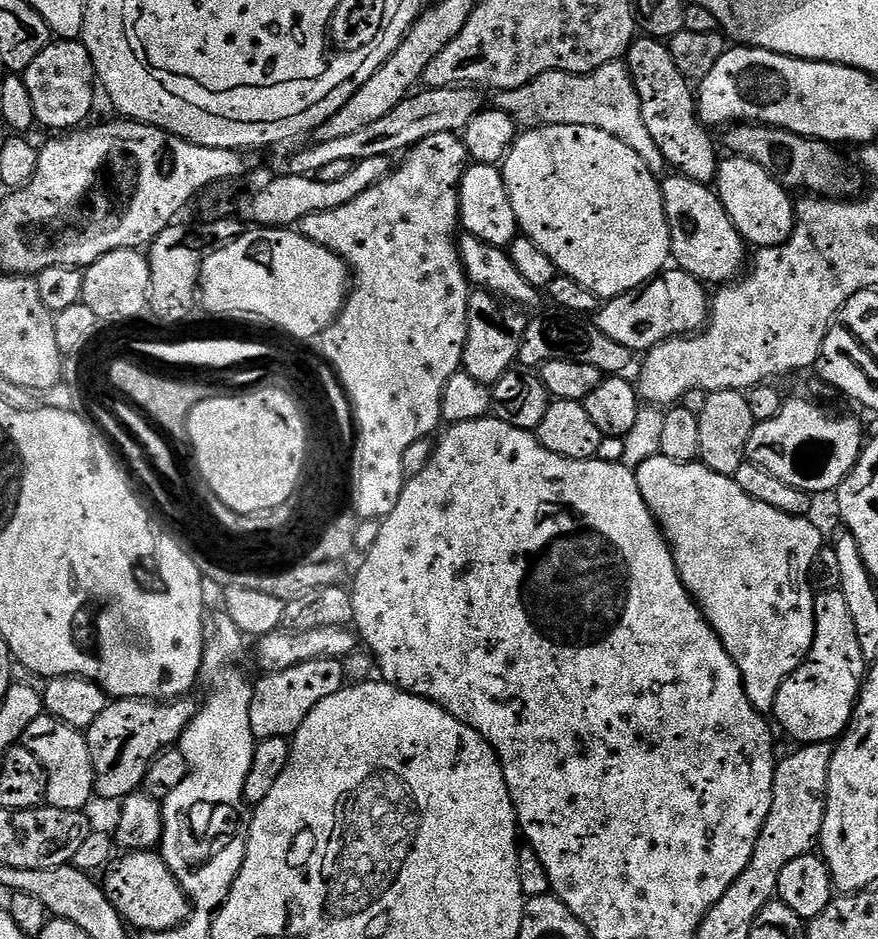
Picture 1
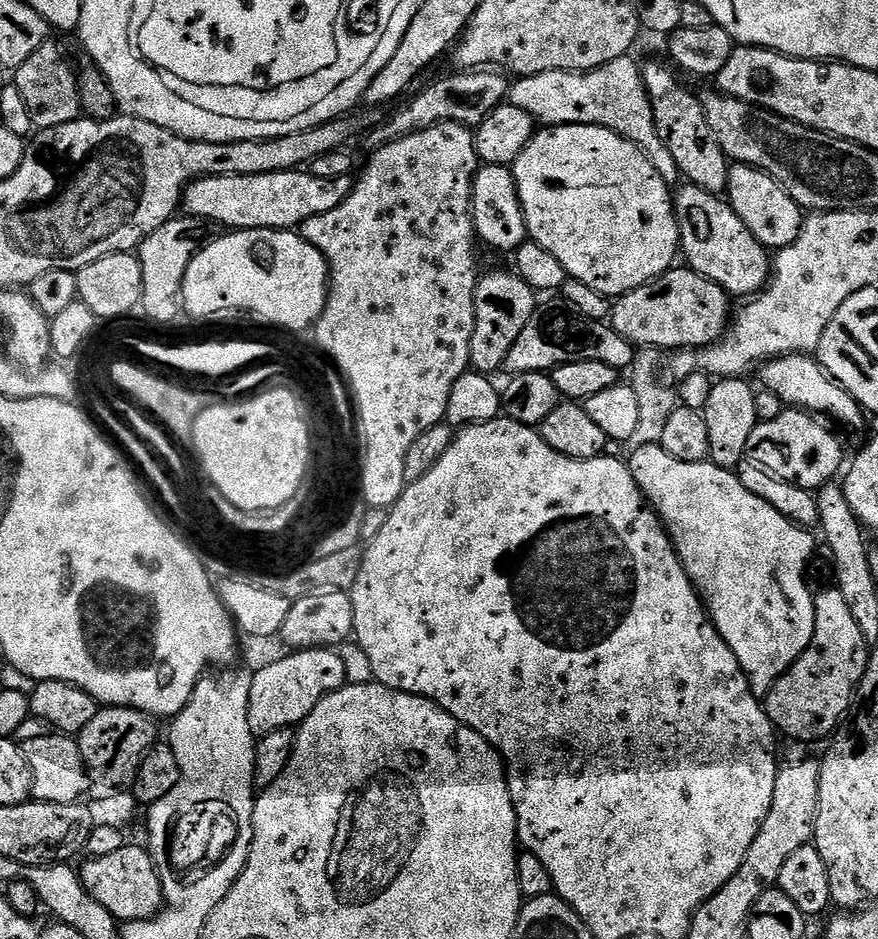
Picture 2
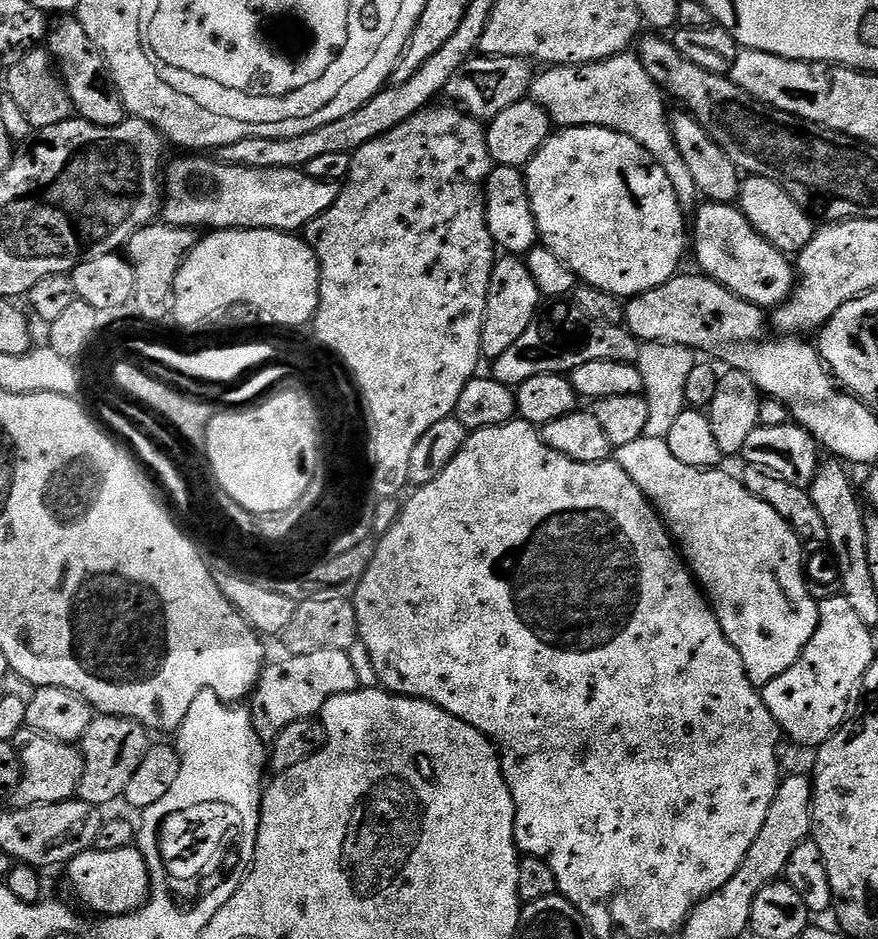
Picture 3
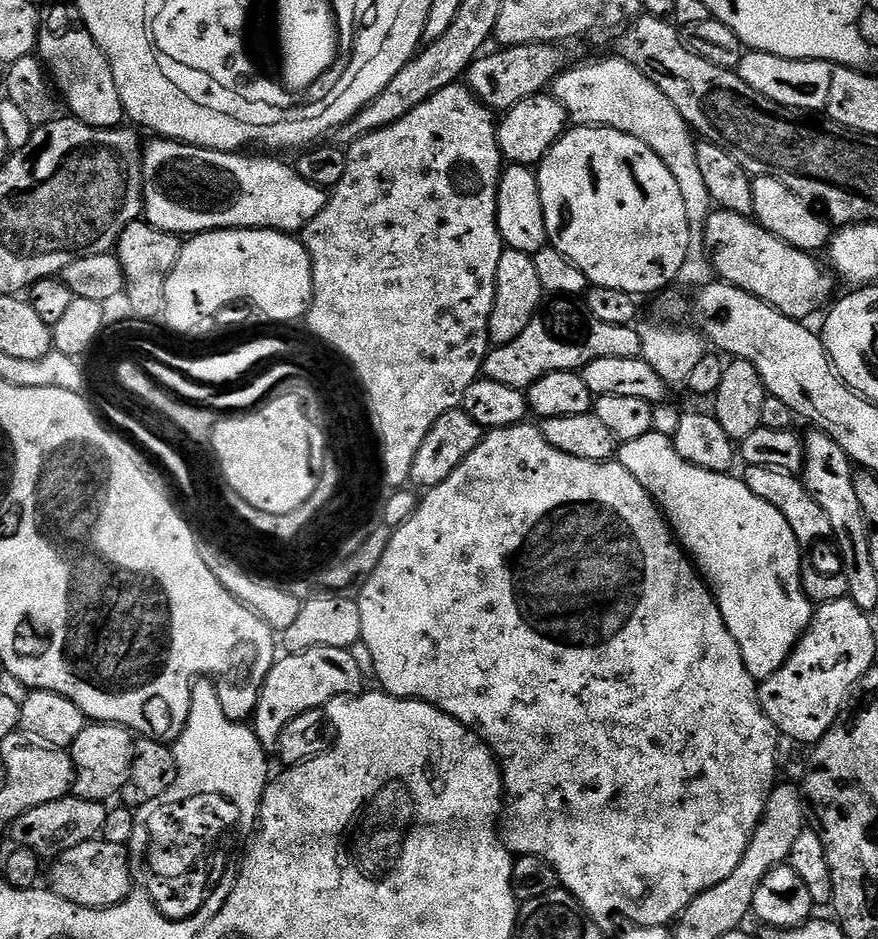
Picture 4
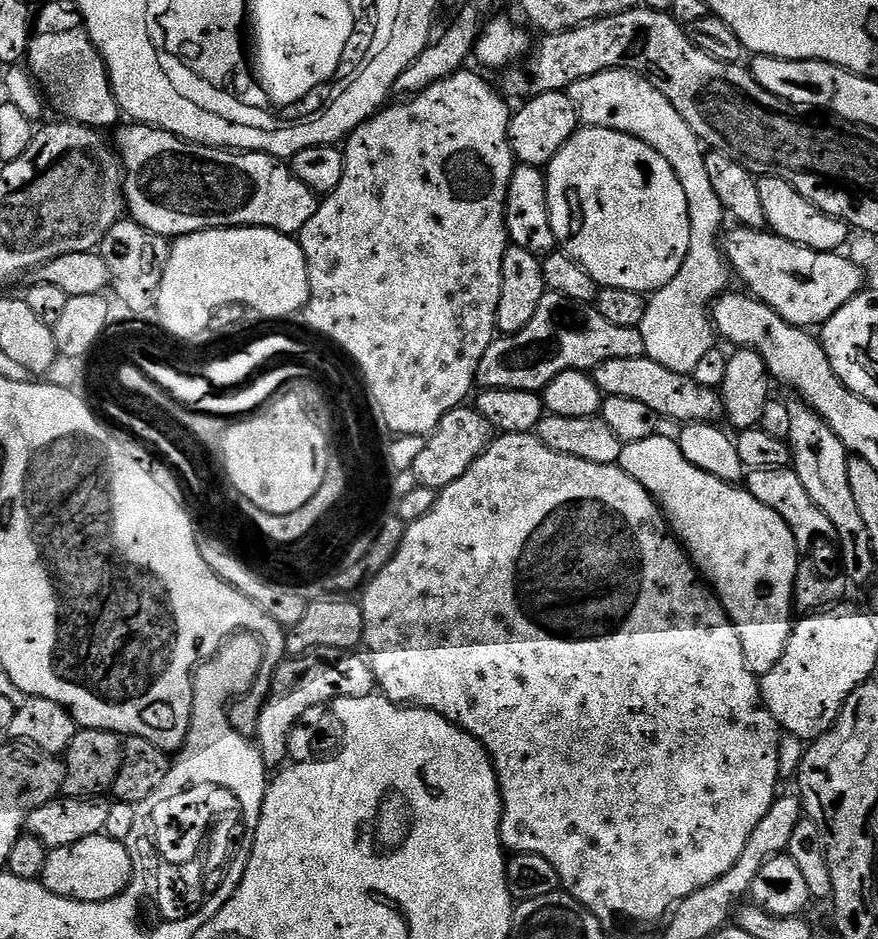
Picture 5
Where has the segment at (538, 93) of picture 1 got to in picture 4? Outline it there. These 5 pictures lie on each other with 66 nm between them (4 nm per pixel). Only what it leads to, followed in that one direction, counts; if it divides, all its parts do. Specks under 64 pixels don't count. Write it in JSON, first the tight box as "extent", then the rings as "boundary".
{"extent":[551,59,714,286],"boundary":[[[611,59],[596,60],[593,64],[582,65],[581,68],[565,67],[564,71],[552,81],[551,95],[555,96],[556,101],[564,107],[569,121],[573,125],[585,128],[613,128],[622,134],[630,134],[634,138],[646,142],[646,146],[650,146],[650,150],[654,150],[654,154],[658,154],[658,158],[662,158],[662,162],[666,162],[666,170],[670,170],[670,174],[674,174],[674,182],[678,182],[678,190],[682,194],[682,203],[686,205],[686,218],[690,222],[690,234],[692,235],[686,262],[682,262],[678,280],[679,283],[703,286],[709,283],[714,276],[712,261],[709,260],[708,254],[704,250],[704,223],[712,215],[714,205],[710,198],[710,190],[706,190],[706,181],[702,179],[702,170],[698,167],[697,141],[694,133],[682,118],[682,114],[678,114],[678,110],[674,110],[674,102],[670,102],[670,98],[666,98],[666,94],[662,94],[662,90],[658,90],[658,86],[654,86],[654,82],[650,82],[650,78],[646,78],[646,74],[642,74],[642,70],[638,70],[625,60]]]}

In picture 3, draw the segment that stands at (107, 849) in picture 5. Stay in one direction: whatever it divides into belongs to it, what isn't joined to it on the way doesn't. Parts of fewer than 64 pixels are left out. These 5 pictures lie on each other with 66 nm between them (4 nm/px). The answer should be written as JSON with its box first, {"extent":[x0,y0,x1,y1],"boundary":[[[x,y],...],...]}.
{"extent":[66,846,151,918],"boundary":[[[94,846],[78,853],[66,865],[76,896],[92,912],[111,918],[137,912],[150,898],[151,874],[139,847],[98,850]]]}

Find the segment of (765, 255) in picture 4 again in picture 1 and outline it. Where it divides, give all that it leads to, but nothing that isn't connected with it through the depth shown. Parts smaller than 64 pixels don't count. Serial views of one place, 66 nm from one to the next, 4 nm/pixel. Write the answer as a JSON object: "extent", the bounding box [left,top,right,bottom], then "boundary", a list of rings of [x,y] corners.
{"extent":[662,174,746,286],"boundary":[[[668,174],[662,180],[662,198],[672,235],[671,259],[675,267],[708,286],[723,286],[745,271],[746,245],[742,234],[738,234],[734,222],[730,222],[730,214],[726,214],[726,206],[722,206],[709,185]]]}

